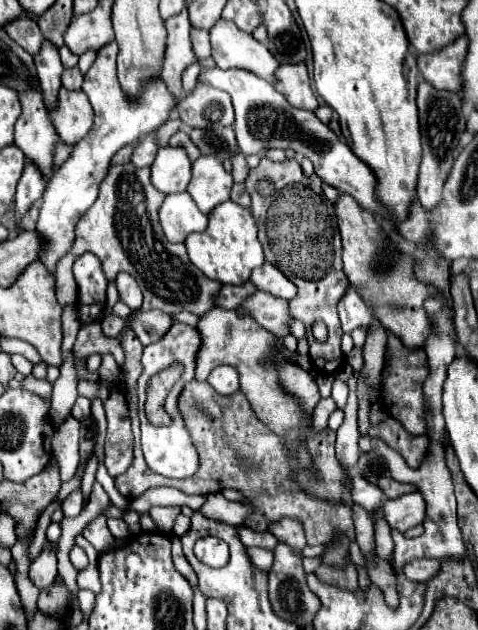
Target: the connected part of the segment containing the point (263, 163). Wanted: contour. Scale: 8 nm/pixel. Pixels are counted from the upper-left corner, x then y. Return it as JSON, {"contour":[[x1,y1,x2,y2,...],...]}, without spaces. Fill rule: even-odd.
{"contour":[[260,159,260,165,246,179,246,189,252,197,252,215,258,223,258,239,264,247,266,261,278,267,298,287,298,295,290,301,290,315,306,325,310,359,318,371,334,373,342,363,342,327,336,307,350,285,346,275,342,275,342,243,334,205,322,195,322,181,316,175,304,175,296,159,282,163],[260,179,268,179,274,185,270,195,262,195,256,189],[316,321,326,323,326,341,314,339,312,325]]}

